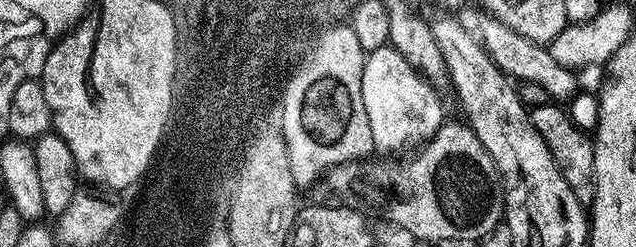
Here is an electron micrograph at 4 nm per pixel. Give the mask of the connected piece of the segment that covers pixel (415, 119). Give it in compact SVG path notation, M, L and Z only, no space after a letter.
M386 44L370 51L363 59L361 100L365 104L365 116L369 116L369 128L373 128L375 139L426 140L433 137L445 121L443 102L434 88L430 81L407 63L405 56L395 51L394 46Z

